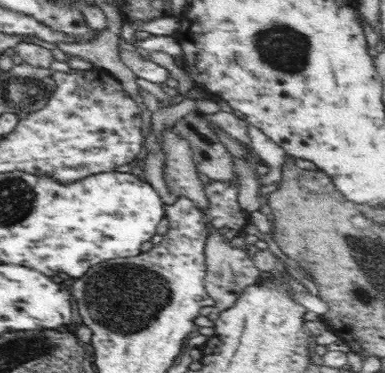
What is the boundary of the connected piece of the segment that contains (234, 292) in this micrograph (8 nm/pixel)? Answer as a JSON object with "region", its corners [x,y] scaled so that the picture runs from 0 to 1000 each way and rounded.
{"region":[[[540,609],[540,638],[530,660],[530,686],[535,705],[535,740],[530,751],[535,783],[553,799],[556,834],[566,839],[603,826],[613,815],[629,780],[652,761],[670,759],[670,751],[686,740],[675,721],[665,718],[660,700],[652,694],[647,668],[610,665],[595,657],[574,622]]]}

